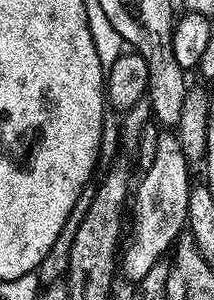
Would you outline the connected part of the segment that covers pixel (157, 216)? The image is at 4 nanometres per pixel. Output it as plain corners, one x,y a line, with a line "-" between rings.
163,130
157,135
155,160
150,168
142,173
143,180
136,183
131,202
131,230
133,226
133,241
126,243
119,260
120,273
139,284
176,243
188,225
189,213
187,203
190,200
190,188
193,185
189,179
190,163
183,156
182,146
174,131

